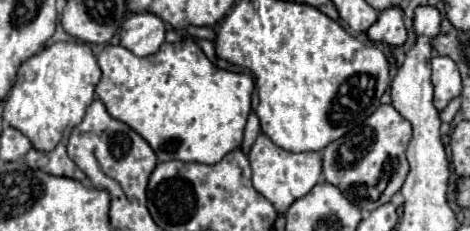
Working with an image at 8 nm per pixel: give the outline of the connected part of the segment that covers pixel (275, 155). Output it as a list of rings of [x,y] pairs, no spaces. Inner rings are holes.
[[[264,133],[258,135],[250,153],[250,167],[252,167],[252,185],[258,193],[262,193],[276,209],[278,215],[286,215],[288,207],[310,193],[310,189],[320,181],[322,175],[322,159],[320,153],[290,153],[282,147],[274,145]]]

